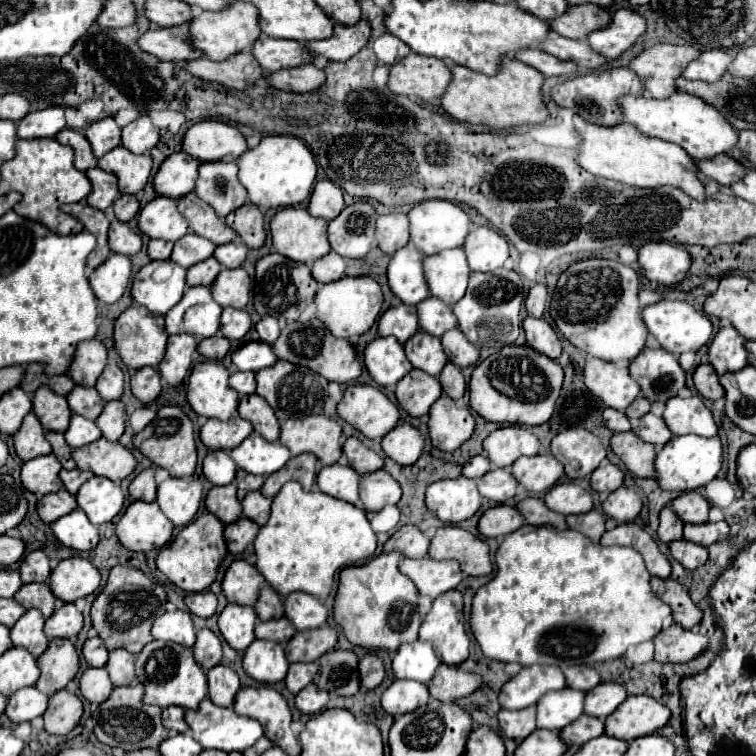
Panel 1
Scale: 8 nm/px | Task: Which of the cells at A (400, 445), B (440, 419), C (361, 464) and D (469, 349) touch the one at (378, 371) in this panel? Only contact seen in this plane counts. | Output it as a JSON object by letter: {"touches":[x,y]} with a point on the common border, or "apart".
{"A":"apart","B":"apart","C":"apart","D":"apart"}

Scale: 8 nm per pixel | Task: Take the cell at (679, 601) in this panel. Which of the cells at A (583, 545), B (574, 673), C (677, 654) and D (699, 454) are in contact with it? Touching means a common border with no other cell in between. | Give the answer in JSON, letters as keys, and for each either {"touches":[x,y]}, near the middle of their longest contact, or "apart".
{"A":{"touches":[659,597]},"B":"apart","C":{"touches":[684,627]},"D":"apart"}

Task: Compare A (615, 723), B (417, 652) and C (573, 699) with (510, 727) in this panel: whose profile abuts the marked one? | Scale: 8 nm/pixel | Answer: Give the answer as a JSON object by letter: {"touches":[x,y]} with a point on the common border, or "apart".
{"A":"apart","B":"apart","C":{"touches":[535,716]}}

